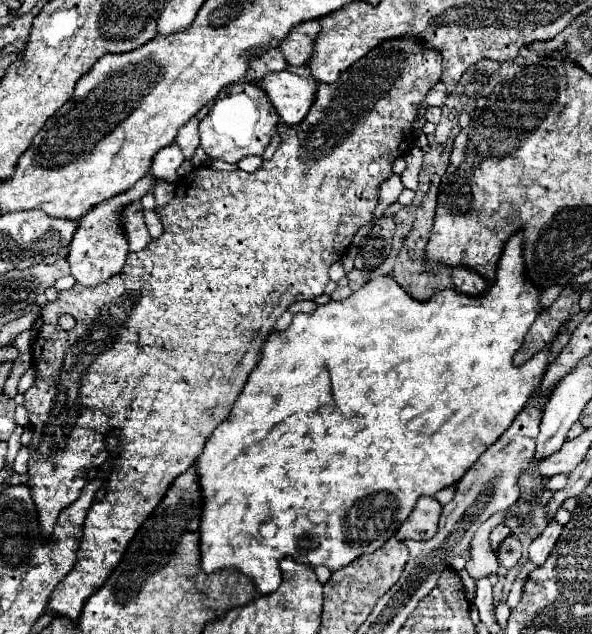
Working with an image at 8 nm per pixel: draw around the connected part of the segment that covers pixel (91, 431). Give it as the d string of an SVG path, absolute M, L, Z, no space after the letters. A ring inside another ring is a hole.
M413 36L383 40L369 54L365 54L361 60L357 60L349 70L345 70L339 76L339 82L319 84L317 94L315 94L315 102L313 102L309 114L303 118L303 122L297 124L299 128L287 126L287 124L277 126L279 136L281 136L281 144L279 144L275 156L271 160L265 160L257 172L253 172L253 174L247 174L241 170L215 172L211 168L195 168L191 174L179 178L183 182L177 182L173 200L167 206L157 210L157 214L163 222L163 228L165 228L161 238L151 240L151 244L147 244L147 248L143 248L141 252L129 252L123 270L119 274L111 276L107 282L93 286L93 288L77 282L73 288L59 292L59 298L55 302L47 302L43 306L43 310L41 310L43 326L41 326L41 332L35 340L35 346L31 348L31 352L35 354L33 362L37 368L37 380L35 380L33 388L29 388L25 392L25 408L29 412L29 422L33 426L33 440L29 444L29 450L31 450L29 486L33 490L33 500L39 510L39 522L41 522L43 536L51 534L59 512L79 498L79 492L85 486L87 470L97 468L107 460L105 436L113 430L113 434L119 440L119 458L115 460L113 470L107 476L105 500L93 502L93 506L89 508L89 516L85 518L85 534L81 538L75 570L69 572L69 580L62 580L52 592L47 611L59 614L59 616L61 614L63 616L65 614L79 616L83 602L99 588L99 584L103 584L107 580L107 576L111 574L115 564L121 560L127 544L131 542L131 538L135 536L139 526L145 522L145 518L153 512L153 508L159 504L159 500L165 496L171 482L179 474L183 474L191 464L195 464L195 460L199 458L199 454L205 448L205 442L213 434L215 426L221 424L229 416L235 398L243 390L251 370L257 366L257 362L261 358L263 342L273 332L277 318L297 300L315 300L317 296L323 294L323 288L329 282L329 266L333 262L341 260L345 250L351 246L351 240L357 234L357 230L361 226L373 222L373 218L375 218L373 212L379 206L379 188L389 176L393 176L393 162L397 160L397 154L403 156L403 152L409 152L409 148L413 146L413 142L415 142L413 122L419 114L419 108L421 108L427 92L437 84L439 78L441 78L441 54L439 52L435 52L433 48L425 48L425 44L419 44L419 40L415 40ZM61 314L71 314L77 320L77 326L67 332L61 330L57 324L57 318Z

